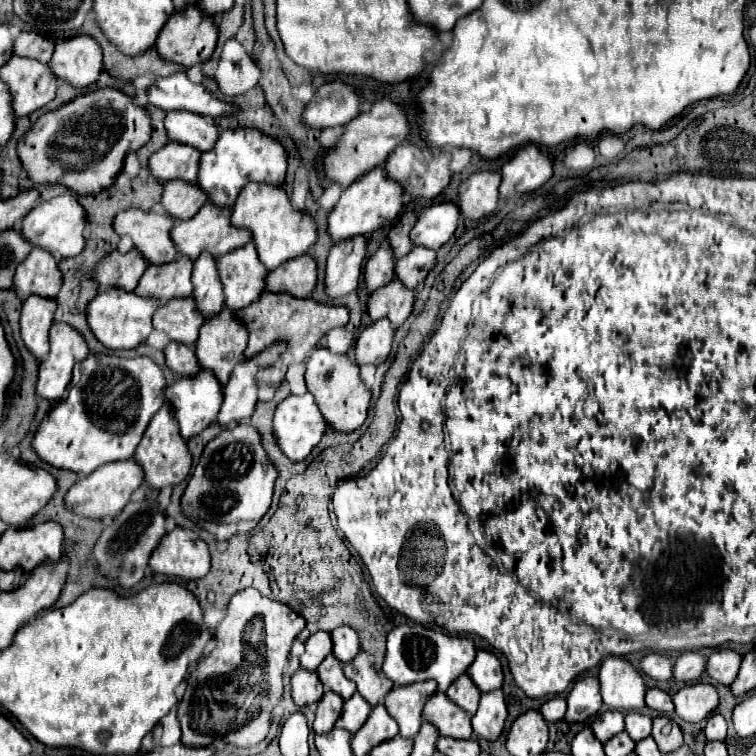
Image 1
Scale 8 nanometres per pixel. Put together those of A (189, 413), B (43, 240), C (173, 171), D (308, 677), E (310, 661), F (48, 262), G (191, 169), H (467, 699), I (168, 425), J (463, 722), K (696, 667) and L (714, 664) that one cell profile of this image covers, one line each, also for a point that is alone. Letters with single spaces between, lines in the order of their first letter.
A
B
C G
D
E
F
H
I
J
K
L

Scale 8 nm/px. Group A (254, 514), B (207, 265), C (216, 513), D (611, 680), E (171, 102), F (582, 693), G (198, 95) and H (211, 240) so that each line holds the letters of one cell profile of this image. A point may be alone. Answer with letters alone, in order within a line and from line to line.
A C
B
D
E G
F
H

